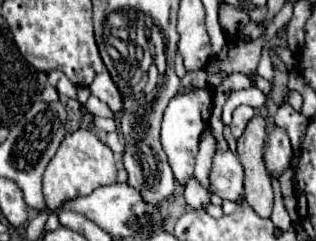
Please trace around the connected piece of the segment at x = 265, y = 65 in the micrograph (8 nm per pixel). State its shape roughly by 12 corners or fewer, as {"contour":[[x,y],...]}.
{"contour":[[262,48],[258,76],[272,82],[274,70],[270,62],[270,48]]}

